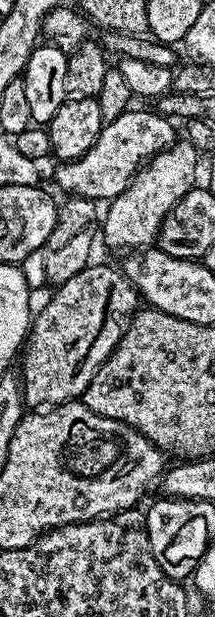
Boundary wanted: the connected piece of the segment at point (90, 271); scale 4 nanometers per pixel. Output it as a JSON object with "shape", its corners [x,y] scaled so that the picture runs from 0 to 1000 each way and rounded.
{"shape":[[[391,431],[363,444],[330,447],[330,454],[312,454],[242,473],[251,476],[233,480],[228,491],[177,509],[167,504],[149,517],[107,562],[107,579],[93,582],[98,637],[121,660],[135,661],[223,661],[372,647],[405,622],[423,622],[442,603],[460,603],[460,596],[553,558],[572,538],[600,530],[605,514],[647,501],[633,467],[600,459],[577,441],[526,431]]]}

